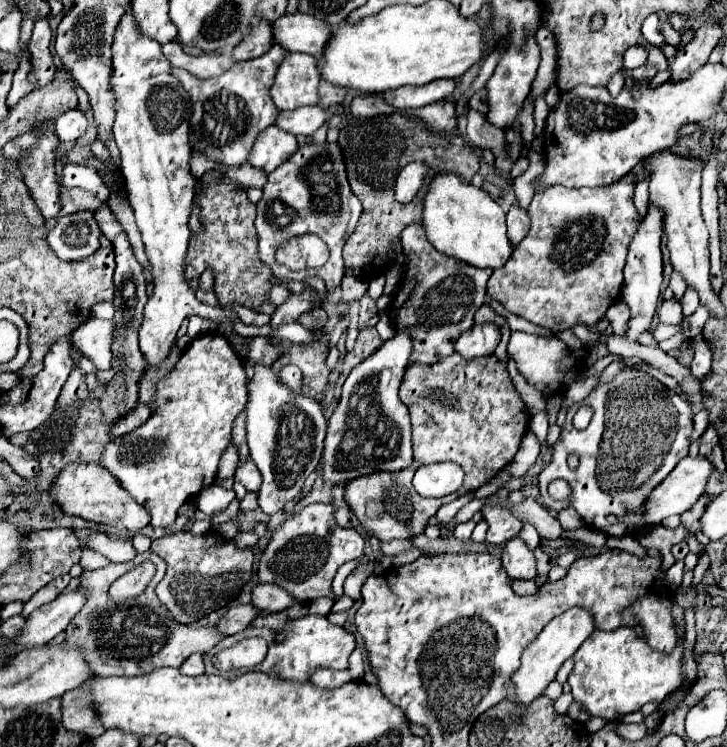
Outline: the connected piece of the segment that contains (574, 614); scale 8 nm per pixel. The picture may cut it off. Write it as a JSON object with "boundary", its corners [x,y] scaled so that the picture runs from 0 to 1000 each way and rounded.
{"boundary":[[[788,811],[780,819],[769,822],[766,827],[761,827],[739,851],[739,857],[733,862],[728,862],[717,878],[717,892],[714,897],[706,902],[706,916],[711,921],[711,934],[714,934],[714,945],[725,948],[739,932],[747,929],[747,924],[752,921],[752,916],[758,910],[763,910],[763,902],[769,897],[769,892],[802,862],[802,857],[807,857],[807,851],[813,851],[818,843],[818,830],[816,822],[799,811]]]}

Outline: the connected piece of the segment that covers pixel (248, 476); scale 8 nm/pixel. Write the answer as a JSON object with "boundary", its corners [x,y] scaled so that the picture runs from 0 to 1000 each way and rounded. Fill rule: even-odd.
{"boundary":[[[340,616],[337,621],[329,621],[329,624],[326,624],[323,640],[326,640],[340,656],[356,656],[356,629],[354,629],[354,624],[348,624],[345,616]]]}

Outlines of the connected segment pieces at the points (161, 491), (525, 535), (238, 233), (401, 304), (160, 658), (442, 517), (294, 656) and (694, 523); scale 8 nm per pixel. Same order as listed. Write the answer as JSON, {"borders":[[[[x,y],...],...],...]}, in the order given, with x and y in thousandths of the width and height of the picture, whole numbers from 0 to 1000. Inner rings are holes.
{"borders":[[[[301,444],[268,452],[252,471],[243,490],[213,517],[213,546],[199,568],[183,578],[144,594],[136,624],[153,632],[169,656],[175,656],[208,688],[208,704],[230,707],[243,693],[243,680],[296,645],[301,610],[318,592],[318,568],[340,541],[340,514],[334,482]]],[[[730,700],[719,701],[714,718],[730,736],[736,736],[743,730],[743,716]]],[[[301,244],[301,246],[290,246],[290,249],[276,249],[276,246],[271,246],[274,252],[276,252],[276,262],[271,265],[271,270],[276,273],[276,297],[279,297],[279,303],[282,303],[282,311],[279,313],[274,313],[274,316],[263,316],[263,321],[260,321],[260,340],[257,340],[257,356],[254,356],[254,369],[263,375],[263,372],[274,372],[276,369],[276,364],[287,356],[293,364],[296,364],[296,391],[298,391],[298,399],[301,399],[301,407],[304,410],[318,410],[318,407],[329,407],[329,410],[340,410],[340,412],[345,412],[345,415],[351,415],[351,418],[359,418],[359,420],[376,420],[378,415],[381,415],[381,410],[378,407],[373,407],[373,402],[370,402],[370,388],[376,386],[376,364],[370,361],[370,356],[356,345],[356,332],[354,332],[354,313],[351,313],[351,308],[348,308],[348,295],[351,295],[351,273],[345,273],[343,268],[340,268],[340,260],[337,260],[337,254],[334,252],[329,252],[329,249],[323,249],[323,246],[312,246],[312,244]]],[[[565,300],[552,313],[554,340],[563,345],[557,369],[552,372],[549,391],[541,394],[535,407],[535,426],[543,439],[560,439],[568,452],[565,485],[598,487],[607,479],[623,474],[626,458],[634,444],[651,436],[651,420],[664,407],[667,380],[675,369],[675,361],[651,359],[634,348],[626,348],[604,335],[596,335],[596,327],[587,321],[582,303]]],[[[210,739],[188,742],[188,747],[175,755],[150,755],[144,760],[111,768],[111,784],[122,790],[122,806],[98,830],[89,846],[95,859],[114,867],[117,881],[133,905],[191,905],[191,902],[205,902],[224,892],[246,894],[263,876],[268,873],[285,876],[309,854],[309,849],[304,849],[298,838],[271,841],[263,835],[246,835],[243,830],[230,825],[227,811],[213,795],[213,784],[224,776],[224,771],[227,771],[227,752]],[[199,750],[208,750],[216,758],[216,768],[205,779],[202,790],[183,803],[153,809],[147,801],[150,784],[164,771],[183,763]]],[[[651,659],[648,661],[642,661],[642,664],[637,664],[637,667],[629,667],[629,669],[623,669],[623,672],[618,672],[618,675],[612,675],[612,677],[607,677],[604,680],[604,685],[598,688],[598,693],[604,696],[604,704],[609,704],[609,701],[618,701],[623,693],[626,693],[626,688],[645,672],[651,667]]],[[[425,822],[420,827],[403,830],[395,838],[395,851],[389,859],[378,857],[376,843],[370,841],[340,841],[323,851],[309,854],[309,859],[304,859],[304,865],[298,865],[301,870],[315,867],[315,862],[326,862],[334,854],[348,854],[348,851],[362,851],[370,859],[370,876],[367,881],[351,892],[348,897],[359,897],[359,900],[378,900],[387,908],[398,908],[398,910],[411,910],[420,913],[428,908],[428,900],[439,892],[444,894],[458,894],[458,897],[475,897],[480,892],[480,870],[488,867],[488,851],[480,849],[472,838],[455,835],[447,825],[433,825]]],[[[964,664],[964,667],[959,669],[959,675],[956,675],[948,685],[942,685],[942,688],[937,691],[937,701],[939,701],[942,707],[948,707],[953,715],[964,710],[964,691],[967,691],[972,675],[975,675],[975,667],[972,667],[972,664]]]]}

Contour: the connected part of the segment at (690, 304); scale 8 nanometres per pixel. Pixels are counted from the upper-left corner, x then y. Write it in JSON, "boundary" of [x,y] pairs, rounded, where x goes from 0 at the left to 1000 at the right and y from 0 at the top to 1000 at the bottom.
{"boundary":[[[945,386],[945,391],[937,399],[937,410],[939,410],[942,423],[950,423],[956,418],[956,412],[961,410],[961,394],[956,386]]]}

